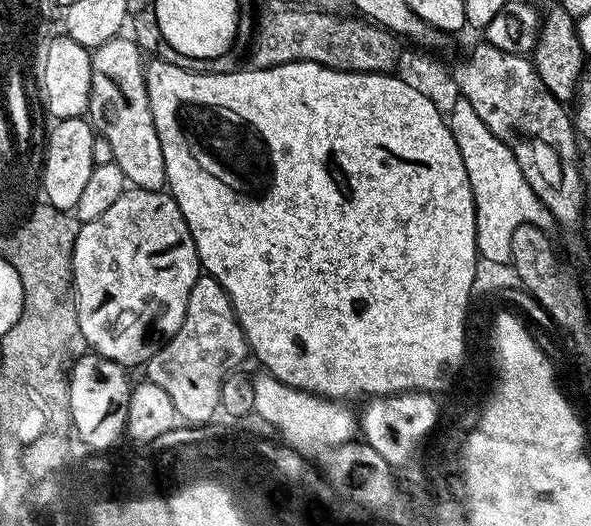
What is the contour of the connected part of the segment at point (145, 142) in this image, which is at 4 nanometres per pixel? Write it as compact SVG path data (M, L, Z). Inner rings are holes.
M116 37L105 41L105 45L91 51L91 92L87 115L96 134L109 141L113 149L114 162L121 169L124 180L132 188L140 187L146 191L162 191L167 187L167 174L165 173L165 157L161 153L161 141L157 137L157 129L153 125L153 113L149 109L149 93L145 85L144 52L131 39Z

